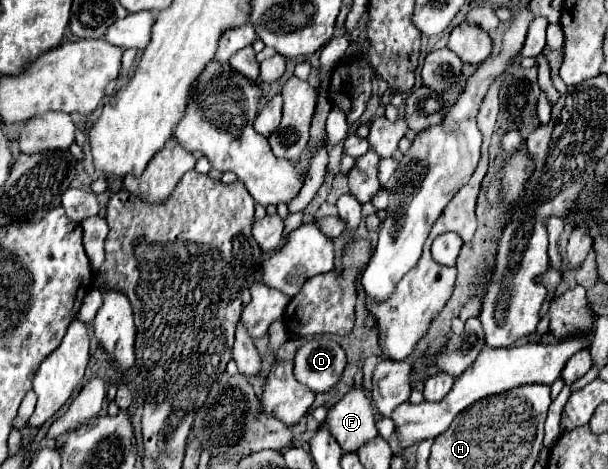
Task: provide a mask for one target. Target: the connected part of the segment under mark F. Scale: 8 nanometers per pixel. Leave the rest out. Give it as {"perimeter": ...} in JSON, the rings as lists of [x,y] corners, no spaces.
{"perimeter":[[[363,378],[355,380],[355,386],[329,408],[327,424],[345,452],[357,452],[359,446],[377,436],[373,408],[363,392]]]}

